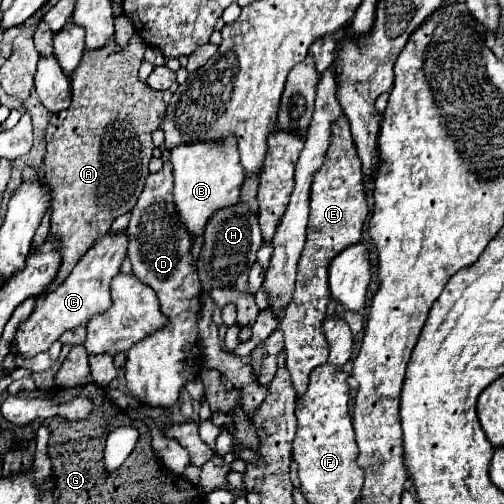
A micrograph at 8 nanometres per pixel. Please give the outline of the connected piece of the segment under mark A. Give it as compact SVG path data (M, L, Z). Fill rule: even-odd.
M131 36L125 48L119 48L115 40L99 50L87 48L71 74L71 106L51 116L45 136L45 182L55 190L51 234L63 242L63 264L49 288L57 288L73 272L81 256L105 236L113 220L135 206L143 190L149 174L147 164L155 148L151 132L161 126L161 114L165 112L163 94L143 86L137 78L145 50L147 44L139 36Z

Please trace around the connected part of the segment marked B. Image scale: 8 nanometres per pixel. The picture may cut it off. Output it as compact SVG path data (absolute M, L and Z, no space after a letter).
M227 136L223 138L223 142L189 142L175 146L171 150L171 162L175 176L175 206L187 230L193 236L199 236L203 234L205 222L207 218L211 218L211 214L239 202L245 172L239 162L235 136Z

